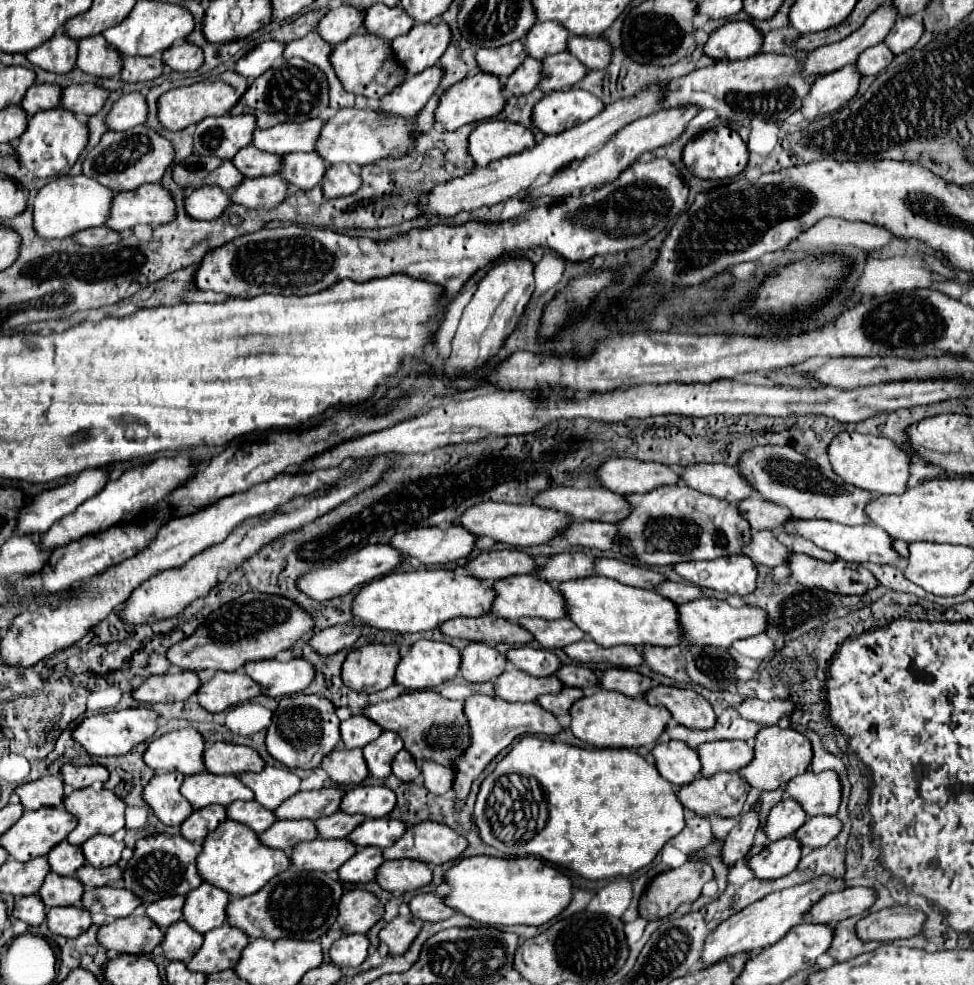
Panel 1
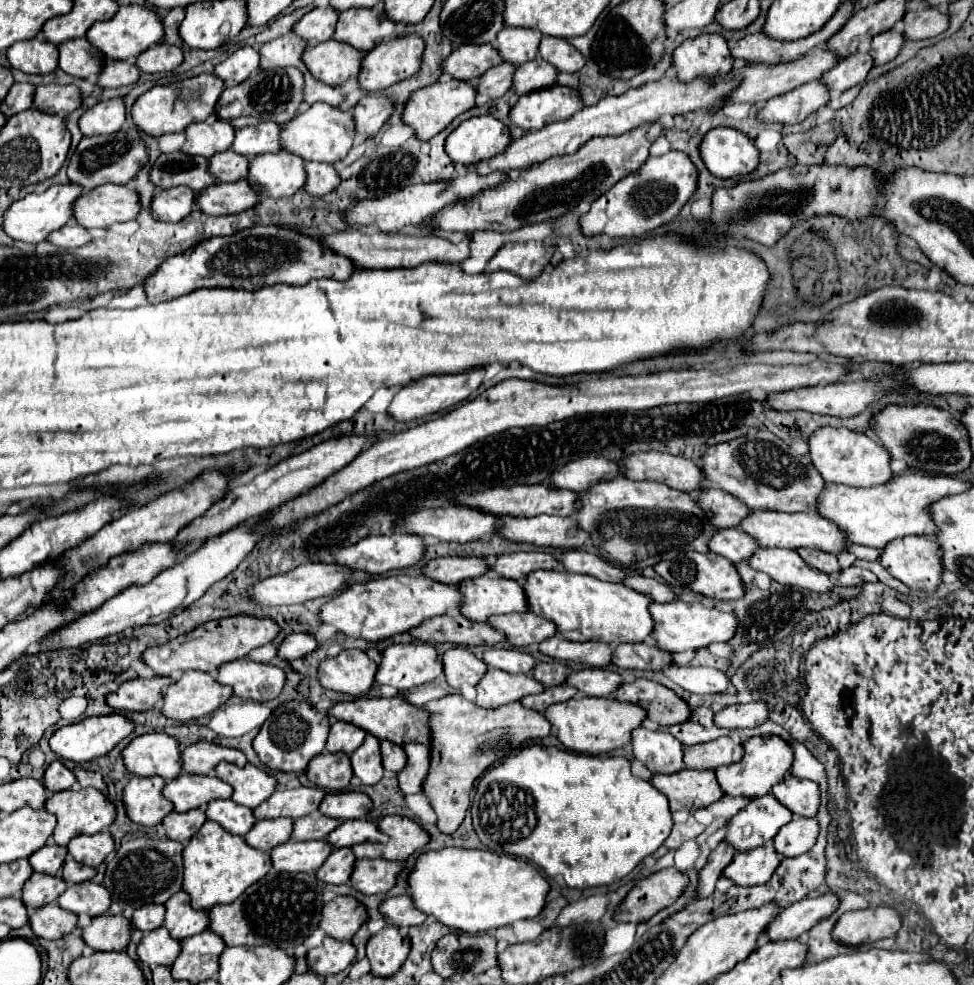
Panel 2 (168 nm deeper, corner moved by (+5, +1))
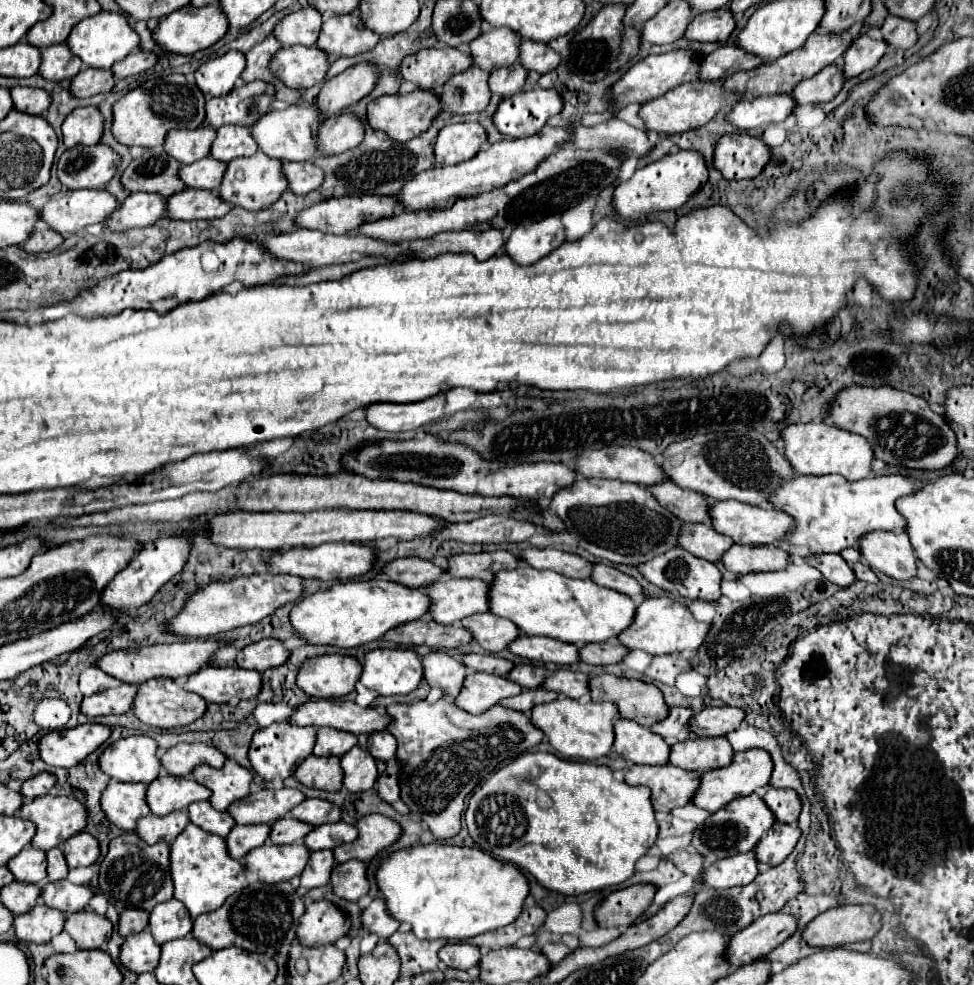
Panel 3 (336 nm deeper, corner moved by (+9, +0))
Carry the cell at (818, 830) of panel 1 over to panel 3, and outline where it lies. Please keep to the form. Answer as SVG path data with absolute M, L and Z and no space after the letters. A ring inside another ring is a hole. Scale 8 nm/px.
M774 823L772 829L766 833L766 837L762 837L760 845L756 845L754 853L760 863L778 865L792 853L798 839L800 839L800 829L796 825Z

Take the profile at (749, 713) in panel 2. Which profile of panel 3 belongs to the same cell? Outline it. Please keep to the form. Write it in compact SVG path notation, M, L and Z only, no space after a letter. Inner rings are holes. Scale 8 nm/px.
M706 707L692 715L688 727L696 737L718 737L728 735L738 729L746 713L736 707Z

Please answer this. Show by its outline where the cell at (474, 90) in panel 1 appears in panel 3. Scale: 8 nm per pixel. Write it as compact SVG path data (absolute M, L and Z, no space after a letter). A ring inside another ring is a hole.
M410 91L404 95L382 95L366 105L366 121L374 131L386 133L394 141L410 141L412 137L426 131L432 119L440 113L440 99L430 91Z

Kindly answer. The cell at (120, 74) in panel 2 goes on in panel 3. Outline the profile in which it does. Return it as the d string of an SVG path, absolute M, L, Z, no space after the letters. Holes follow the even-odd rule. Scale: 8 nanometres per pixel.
M84 69L70 81L70 93L74 97L92 97L98 93L108 93L114 87L114 77L110 71L102 69Z

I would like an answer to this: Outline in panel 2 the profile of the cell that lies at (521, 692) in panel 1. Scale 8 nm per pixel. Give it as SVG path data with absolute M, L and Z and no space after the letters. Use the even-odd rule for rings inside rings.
M488 668L476 688L476 704L482 708L498 708L502 704L522 700L528 694L544 692L544 686L532 674L508 674L498 668Z

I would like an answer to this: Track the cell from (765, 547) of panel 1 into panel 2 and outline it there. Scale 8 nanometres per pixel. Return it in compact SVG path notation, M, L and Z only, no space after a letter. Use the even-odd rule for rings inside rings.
M728 528L720 530L712 540L710 540L710 550L732 560L732 562L742 562L756 552L760 544L752 540L752 536L746 536L746 532L740 532L740 528Z

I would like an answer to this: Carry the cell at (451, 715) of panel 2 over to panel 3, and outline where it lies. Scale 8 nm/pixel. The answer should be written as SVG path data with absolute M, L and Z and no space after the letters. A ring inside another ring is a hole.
M438 699L434 703L392 703L386 713L390 717L388 731L398 739L400 799L408 805L410 815L422 821L436 839L458 835L464 799L488 773L542 741L542 731L530 723L528 715L502 705L472 715L446 699Z

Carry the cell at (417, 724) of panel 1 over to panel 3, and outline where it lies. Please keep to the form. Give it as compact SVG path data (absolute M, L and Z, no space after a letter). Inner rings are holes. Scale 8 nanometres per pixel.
M318 699L306 701L294 709L288 723L298 727L332 727L348 733L374 733L388 725L388 715L380 709L358 707L352 701L342 699Z

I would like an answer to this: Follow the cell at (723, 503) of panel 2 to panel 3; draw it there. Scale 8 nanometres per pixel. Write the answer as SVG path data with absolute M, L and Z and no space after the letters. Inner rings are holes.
M664 479L656 485L650 485L646 489L650 489L650 493L656 497L656 501L660 501L660 505L670 509L670 513L680 517L682 521L710 523L710 517L708 517L710 503L704 495L700 495L696 491L680 489L676 483L672 483L668 479Z

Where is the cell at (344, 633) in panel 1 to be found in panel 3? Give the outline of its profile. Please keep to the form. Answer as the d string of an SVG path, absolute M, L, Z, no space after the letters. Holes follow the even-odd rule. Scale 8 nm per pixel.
M262 639L258 643L246 645L238 653L236 663L238 663L238 667L264 673L270 667L284 665L288 661L288 657L290 657L290 651L282 645L282 641L278 641L278 639Z

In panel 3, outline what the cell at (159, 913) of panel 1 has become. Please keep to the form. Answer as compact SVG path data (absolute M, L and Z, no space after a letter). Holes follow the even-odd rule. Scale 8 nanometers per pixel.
M126 909L120 913L120 919L118 919L118 933L122 937L128 937L128 935L134 935L134 933L140 933L148 927L148 911L142 911L142 909Z

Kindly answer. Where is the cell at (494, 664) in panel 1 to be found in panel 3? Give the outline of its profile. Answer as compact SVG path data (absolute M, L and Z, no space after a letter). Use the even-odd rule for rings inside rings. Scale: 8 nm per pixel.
M432 651L422 657L424 667L424 681L430 687L442 689L442 693L456 697L460 693L462 681L466 677L466 667L460 661L454 661L450 655L442 651Z

